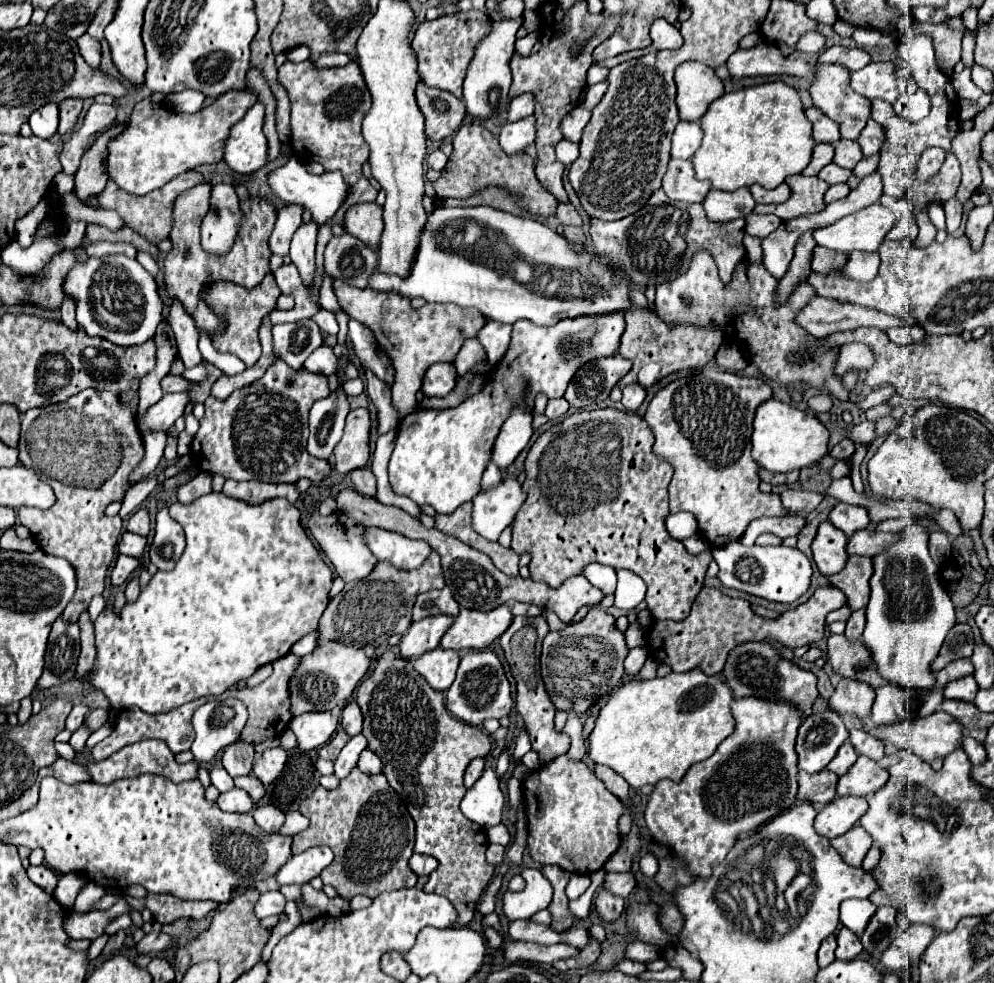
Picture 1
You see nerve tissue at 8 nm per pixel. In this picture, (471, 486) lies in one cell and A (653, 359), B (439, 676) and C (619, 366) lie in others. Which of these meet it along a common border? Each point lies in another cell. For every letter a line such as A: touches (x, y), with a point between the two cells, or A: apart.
A: touches (623, 332)
B: apart
C: touches (583, 365)

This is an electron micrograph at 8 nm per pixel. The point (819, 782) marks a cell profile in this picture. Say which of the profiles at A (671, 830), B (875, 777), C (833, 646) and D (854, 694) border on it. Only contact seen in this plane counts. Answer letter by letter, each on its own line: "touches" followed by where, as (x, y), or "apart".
A: touches (797, 785)
B: touches (836, 787)
C: apart
D: apart

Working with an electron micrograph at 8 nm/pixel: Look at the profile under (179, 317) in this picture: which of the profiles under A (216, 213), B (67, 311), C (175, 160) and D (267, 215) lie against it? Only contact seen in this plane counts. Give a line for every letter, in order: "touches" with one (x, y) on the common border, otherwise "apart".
A: apart
B: apart
C: apart
D: touches (187, 312)

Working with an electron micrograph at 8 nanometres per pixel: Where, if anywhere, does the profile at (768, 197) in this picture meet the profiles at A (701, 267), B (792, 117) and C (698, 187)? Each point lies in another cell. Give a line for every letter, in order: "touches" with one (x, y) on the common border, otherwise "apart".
A: apart
B: touches (765, 187)
C: apart

